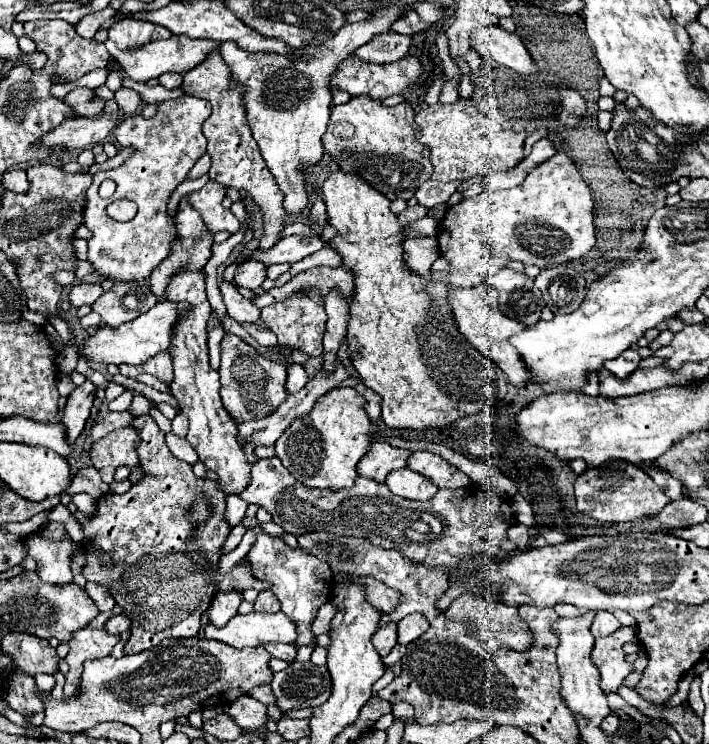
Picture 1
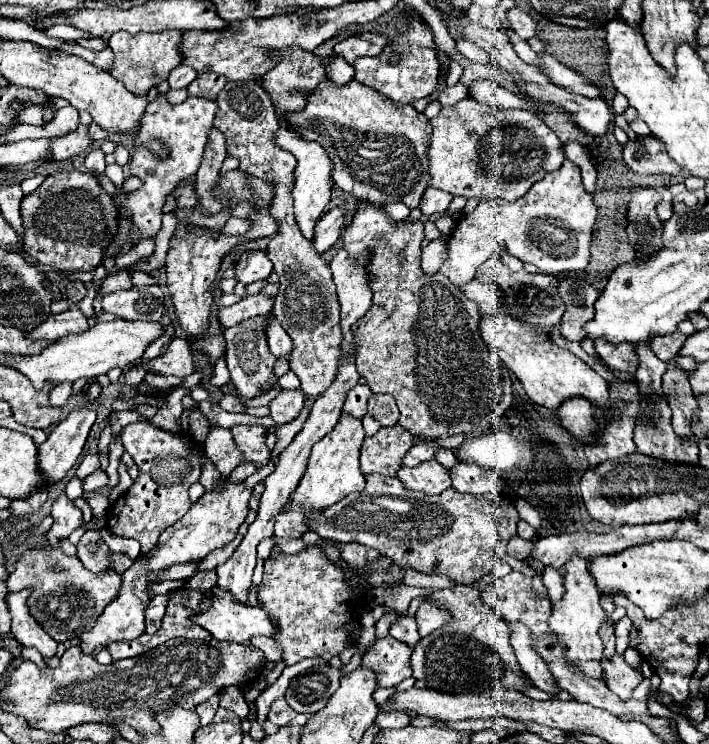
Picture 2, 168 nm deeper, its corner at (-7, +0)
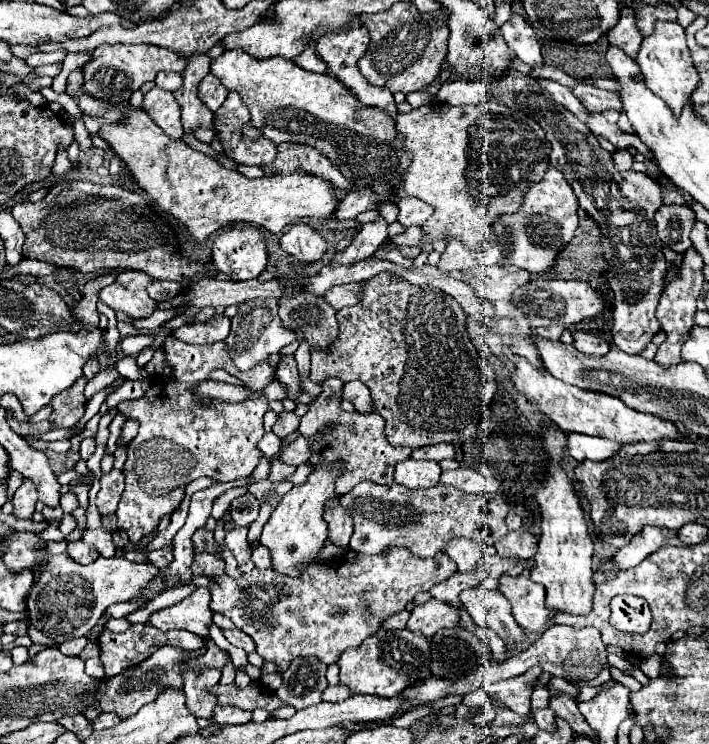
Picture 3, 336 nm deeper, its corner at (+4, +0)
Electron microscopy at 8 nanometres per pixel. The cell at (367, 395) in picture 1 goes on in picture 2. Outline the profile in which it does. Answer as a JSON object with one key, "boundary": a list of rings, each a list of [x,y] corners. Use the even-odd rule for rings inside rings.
{"boundary":[[[356,385],[354,389],[350,389],[346,403],[344,403],[344,411],[354,415],[354,417],[364,417],[366,415],[366,403],[370,399],[372,391],[368,385]]]}

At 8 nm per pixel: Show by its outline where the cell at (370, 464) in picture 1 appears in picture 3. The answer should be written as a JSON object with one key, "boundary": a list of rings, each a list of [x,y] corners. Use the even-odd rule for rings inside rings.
{"boundary":[[[437,443],[429,447],[415,449],[413,459],[429,459],[429,461],[443,461],[443,459],[455,459],[455,449],[451,443]]]}

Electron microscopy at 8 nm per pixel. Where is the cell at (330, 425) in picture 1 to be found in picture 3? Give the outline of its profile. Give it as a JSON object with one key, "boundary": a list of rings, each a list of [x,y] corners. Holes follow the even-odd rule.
{"boundary":[[[315,465],[315,471],[311,471],[307,483],[293,487],[289,493],[285,493],[277,509],[271,513],[259,541],[263,547],[269,549],[275,571],[285,573],[289,577],[299,577],[301,567],[317,561],[329,537],[327,521],[323,519],[323,513],[325,513],[325,501],[329,497],[335,497],[333,481],[337,475],[341,475],[341,465],[331,465],[331,467]]]}

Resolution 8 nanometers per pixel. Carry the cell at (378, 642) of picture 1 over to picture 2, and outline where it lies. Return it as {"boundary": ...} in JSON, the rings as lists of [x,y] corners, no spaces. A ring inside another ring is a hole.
{"boundary":[[[384,637],[376,639],[376,643],[364,653],[362,663],[376,673],[380,687],[396,687],[412,675],[410,655],[412,647],[394,637]]]}

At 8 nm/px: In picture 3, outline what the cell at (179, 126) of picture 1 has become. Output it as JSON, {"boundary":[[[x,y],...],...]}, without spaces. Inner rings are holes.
{"boundary":[[[153,87],[149,93],[145,93],[143,97],[143,107],[145,111],[151,115],[153,121],[157,121],[157,125],[173,139],[181,139],[183,127],[181,127],[181,113],[177,109],[177,101],[173,97],[173,93],[163,91]]]}

